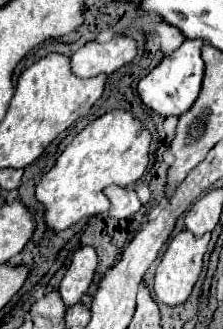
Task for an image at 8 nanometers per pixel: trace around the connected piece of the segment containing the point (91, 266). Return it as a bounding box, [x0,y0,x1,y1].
[59,245,97,307]

